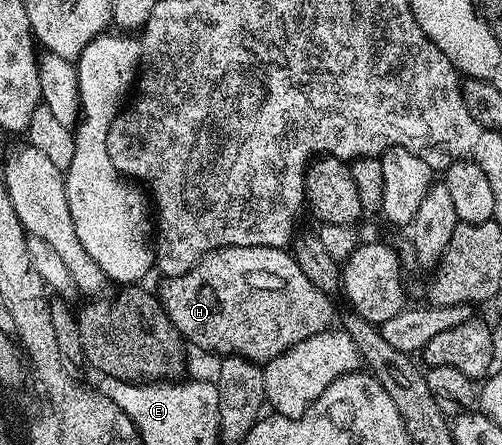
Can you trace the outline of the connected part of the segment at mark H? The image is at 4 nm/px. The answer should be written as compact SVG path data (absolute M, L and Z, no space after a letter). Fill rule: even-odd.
M228 245L213 249L183 275L170 277L164 283L166 285L159 289L159 296L173 326L190 346L198 345L216 355L246 357L249 361L267 363L283 351L295 347L295 343L316 333L326 332L334 324L332 299L321 290L324 288L315 283L314 278L303 275L288 248Z

